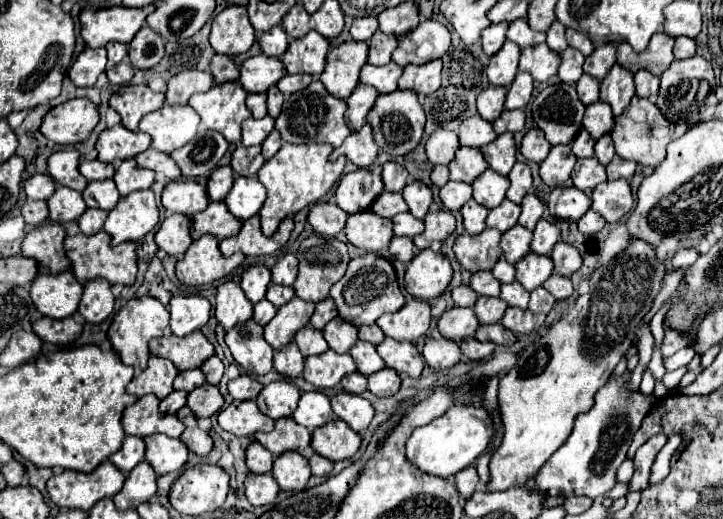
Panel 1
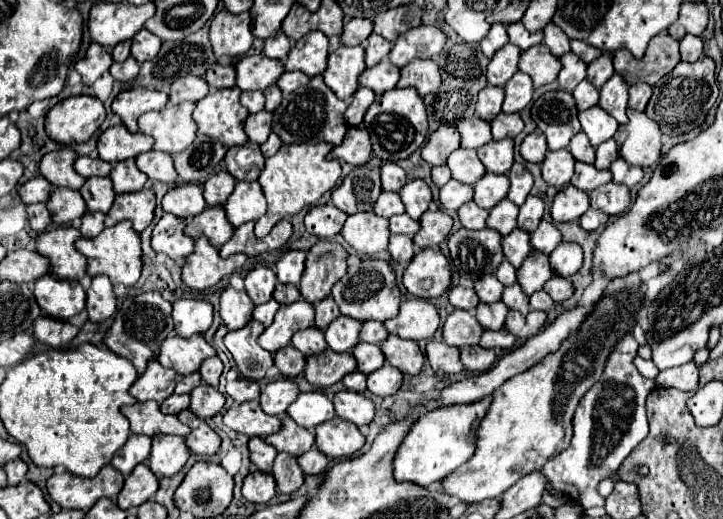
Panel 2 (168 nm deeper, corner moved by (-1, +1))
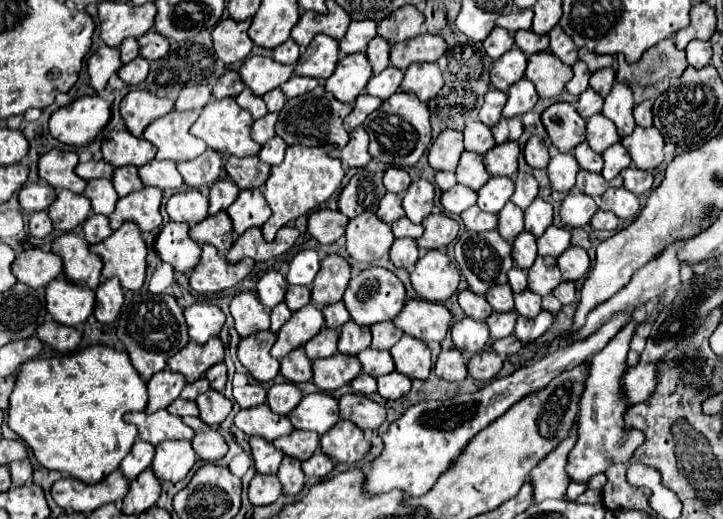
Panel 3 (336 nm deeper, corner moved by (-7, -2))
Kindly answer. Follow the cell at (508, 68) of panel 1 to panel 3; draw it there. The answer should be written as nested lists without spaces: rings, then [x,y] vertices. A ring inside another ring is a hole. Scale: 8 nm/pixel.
[[[511,48],[511,52],[505,52],[491,68],[491,86],[497,90],[507,92],[511,84],[523,78],[527,66],[527,58],[519,48]]]

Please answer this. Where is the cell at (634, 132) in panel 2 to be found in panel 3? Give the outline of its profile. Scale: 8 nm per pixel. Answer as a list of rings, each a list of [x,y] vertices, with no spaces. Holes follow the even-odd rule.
[[[637,126],[631,136],[621,140],[621,144],[627,148],[639,170],[655,170],[663,162],[663,136],[653,126]]]

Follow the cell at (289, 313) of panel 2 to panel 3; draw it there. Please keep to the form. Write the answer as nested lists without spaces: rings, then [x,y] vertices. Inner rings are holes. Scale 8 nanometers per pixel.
[[[307,304],[301,310],[293,312],[291,320],[277,332],[277,342],[271,348],[273,358],[281,360],[291,350],[301,348],[323,328],[323,314],[317,306]]]

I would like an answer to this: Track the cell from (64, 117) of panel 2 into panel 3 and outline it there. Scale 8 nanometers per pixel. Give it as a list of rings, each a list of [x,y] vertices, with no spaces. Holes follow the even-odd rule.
[[[99,94],[81,96],[49,118],[49,132],[67,146],[87,146],[109,122],[111,104]]]

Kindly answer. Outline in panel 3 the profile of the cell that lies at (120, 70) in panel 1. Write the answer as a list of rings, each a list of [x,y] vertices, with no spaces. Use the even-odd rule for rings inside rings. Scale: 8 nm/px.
[[[137,56],[133,62],[123,64],[117,74],[127,86],[137,86],[147,78],[147,72],[149,72],[149,62],[145,58]]]

